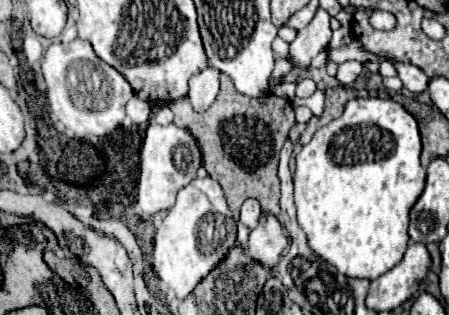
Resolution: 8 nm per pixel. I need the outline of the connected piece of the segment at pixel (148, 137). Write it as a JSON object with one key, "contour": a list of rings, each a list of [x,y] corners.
{"contour":[[[151,122],[147,126],[145,138],[139,150],[139,184],[141,186],[131,208],[147,216],[171,208],[175,204],[177,192],[197,178],[199,166],[201,166],[201,152],[199,152],[197,140],[185,128],[179,128],[175,124],[159,126]]]}

